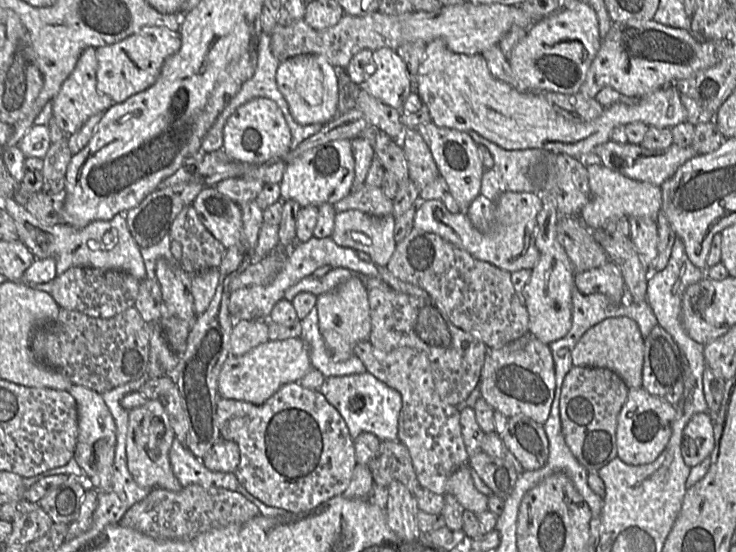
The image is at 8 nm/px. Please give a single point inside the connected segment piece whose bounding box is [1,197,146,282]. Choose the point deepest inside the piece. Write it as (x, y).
(106, 245)

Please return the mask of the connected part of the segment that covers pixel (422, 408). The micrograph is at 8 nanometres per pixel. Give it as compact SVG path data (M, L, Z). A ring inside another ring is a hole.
M369 341L358 342L354 354L363 362L367 371L402 396L402 410L399 417L398 439L408 448L420 485L436 494L445 494L448 478L461 466L468 464L469 455L462 436L460 415L457 406L445 404L434 385L434 376L428 355L411 347L399 347L388 353L376 351Z

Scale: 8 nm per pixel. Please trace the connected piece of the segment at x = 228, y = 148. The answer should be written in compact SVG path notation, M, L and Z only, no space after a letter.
M254 98L239 106L227 119L223 129L223 151L233 161L260 165L283 158L290 150L291 131L276 102Z

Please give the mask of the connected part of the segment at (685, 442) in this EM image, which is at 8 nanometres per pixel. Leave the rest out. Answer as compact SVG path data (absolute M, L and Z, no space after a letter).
M707 412L691 417L683 430L681 453L689 467L698 465L709 457L715 447L713 421Z

